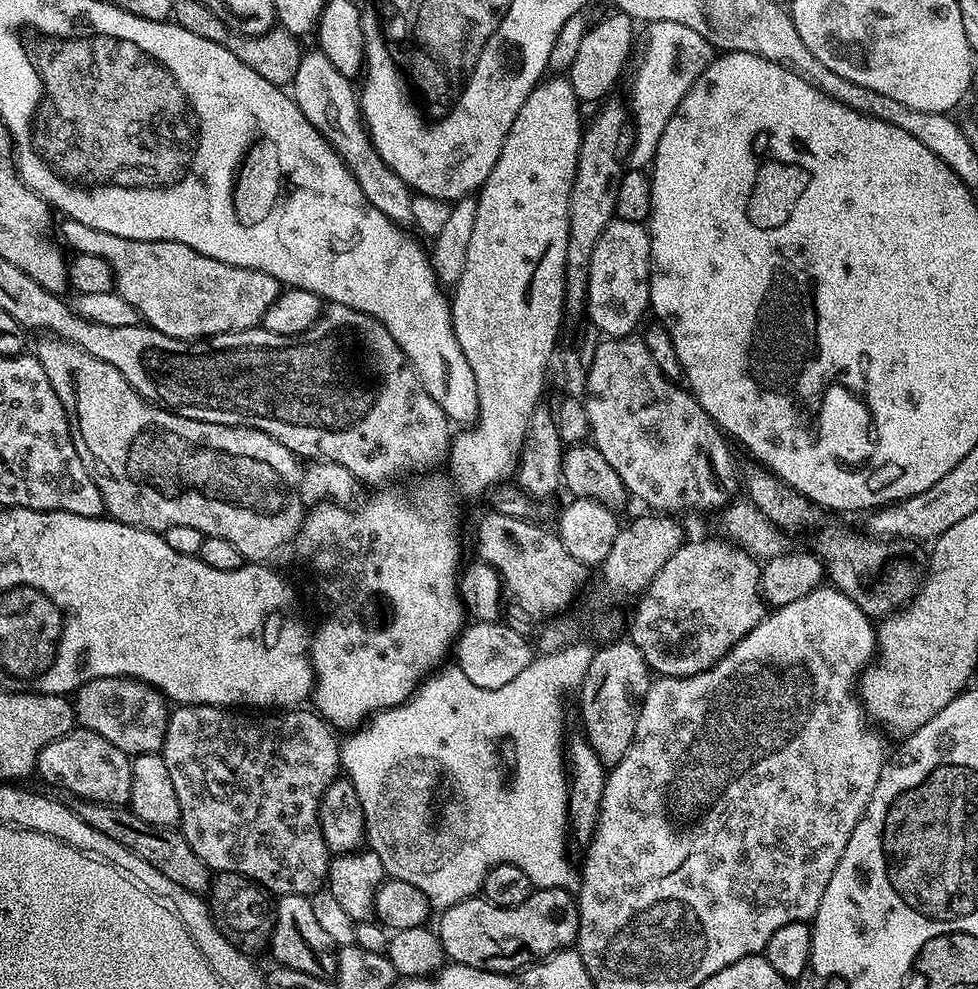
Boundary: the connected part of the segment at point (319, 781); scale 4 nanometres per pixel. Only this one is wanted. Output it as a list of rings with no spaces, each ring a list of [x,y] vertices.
[[[182,704],[171,709],[162,749],[166,770],[170,770],[170,779],[174,782],[174,794],[178,794],[178,806],[180,807],[178,828],[183,832],[186,842],[192,847],[194,854],[198,854],[198,858],[202,858],[202,862],[206,862],[208,869],[215,870],[217,873],[237,872],[238,875],[248,879],[245,881],[251,882],[277,897],[311,897],[325,887],[328,878],[330,853],[322,838],[320,799],[323,798],[324,791],[341,775],[341,741],[323,716],[312,710],[303,712],[304,710],[303,707],[297,706],[291,710],[277,711],[275,714],[245,714],[243,711],[233,710],[231,707],[219,704]]]

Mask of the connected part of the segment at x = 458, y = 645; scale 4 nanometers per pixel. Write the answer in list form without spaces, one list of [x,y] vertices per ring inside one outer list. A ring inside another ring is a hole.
[[[472,622],[461,631],[454,645],[454,660],[456,656],[455,663],[464,671],[466,678],[474,682],[474,686],[494,690],[506,686],[506,682],[514,682],[514,678],[518,678],[518,674],[530,666],[534,659],[534,648],[528,642],[507,622]]]

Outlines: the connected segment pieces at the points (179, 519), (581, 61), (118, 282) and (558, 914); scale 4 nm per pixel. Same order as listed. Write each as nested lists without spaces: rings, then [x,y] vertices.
[[[51,334],[37,340],[40,341],[37,342],[36,349],[34,349],[35,358],[42,366],[42,370],[46,370],[46,378],[50,378],[50,386],[54,386],[54,394],[58,394],[68,418],[78,418],[76,424],[82,424],[82,430],[86,436],[86,440],[82,440],[82,442],[90,444],[94,459],[98,458],[98,454],[102,454],[102,462],[106,462],[110,466],[110,470],[114,472],[114,478],[118,478],[116,484],[108,482],[108,490],[100,490],[104,499],[105,513],[111,519],[118,520],[121,524],[133,524],[136,528],[148,528],[151,532],[161,534],[170,526],[194,526],[194,530],[202,530],[204,536],[226,538],[226,542],[233,544],[238,550],[238,554],[242,554],[245,561],[248,562],[271,561],[271,556],[283,544],[288,544],[291,540],[293,543],[297,539],[306,511],[304,499],[300,496],[302,464],[296,453],[290,451],[286,446],[282,446],[282,442],[278,442],[270,434],[259,432],[257,428],[237,428],[235,424],[215,424],[179,416],[176,412],[161,408],[138,395],[130,386],[130,382],[126,382],[126,378],[122,378],[122,374],[118,374],[118,370],[114,370],[114,366],[102,362],[102,358],[94,358],[94,354],[86,354],[86,350],[82,350],[82,346],[74,346]]]
[[[613,11],[613,16],[604,16],[580,41],[576,44],[576,53],[572,56],[572,65],[566,71],[566,79],[568,79],[574,86],[574,94],[582,102],[588,100],[596,100],[600,102],[605,99],[604,96],[616,83],[620,80],[620,75],[624,72],[624,67],[628,64],[628,55],[632,52],[632,27],[634,21],[626,13],[622,11]]]
[[[65,219],[63,223],[59,239],[65,245],[68,243],[73,253],[85,252],[98,254],[98,258],[106,258],[112,268],[114,290],[117,294],[136,308],[147,327],[170,338],[199,340],[257,327],[263,321],[266,310],[270,310],[270,302],[274,302],[274,298],[278,298],[282,291],[280,281],[262,270],[230,266],[226,262],[218,262],[218,258],[206,258],[206,254],[198,254],[198,250],[182,246],[182,242],[118,238],[118,234],[106,234],[106,230],[94,230],[94,226],[82,226],[82,222],[77,220]]]
[[[542,888],[533,891],[529,900],[513,908],[499,908],[483,898],[463,900],[443,909],[439,916],[438,935],[445,957],[451,963],[474,966],[478,970],[487,972],[515,972],[539,961],[547,960],[555,952],[571,949],[575,945],[580,925],[577,897],[566,888]]]

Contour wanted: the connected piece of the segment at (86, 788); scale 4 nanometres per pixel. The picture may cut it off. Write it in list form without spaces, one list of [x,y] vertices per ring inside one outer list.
[[[77,726],[62,738],[50,742],[50,746],[38,754],[36,772],[46,783],[56,788],[65,788],[70,795],[80,800],[89,800],[92,806],[124,806],[130,798],[131,759],[122,750],[118,750],[118,746],[106,742],[102,734],[94,734],[94,730]]]

